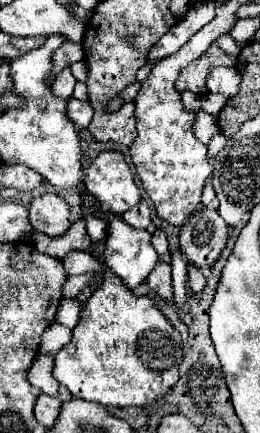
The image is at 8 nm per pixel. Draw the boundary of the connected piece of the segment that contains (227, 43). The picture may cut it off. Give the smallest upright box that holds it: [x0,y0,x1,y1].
[216,34,240,56]

